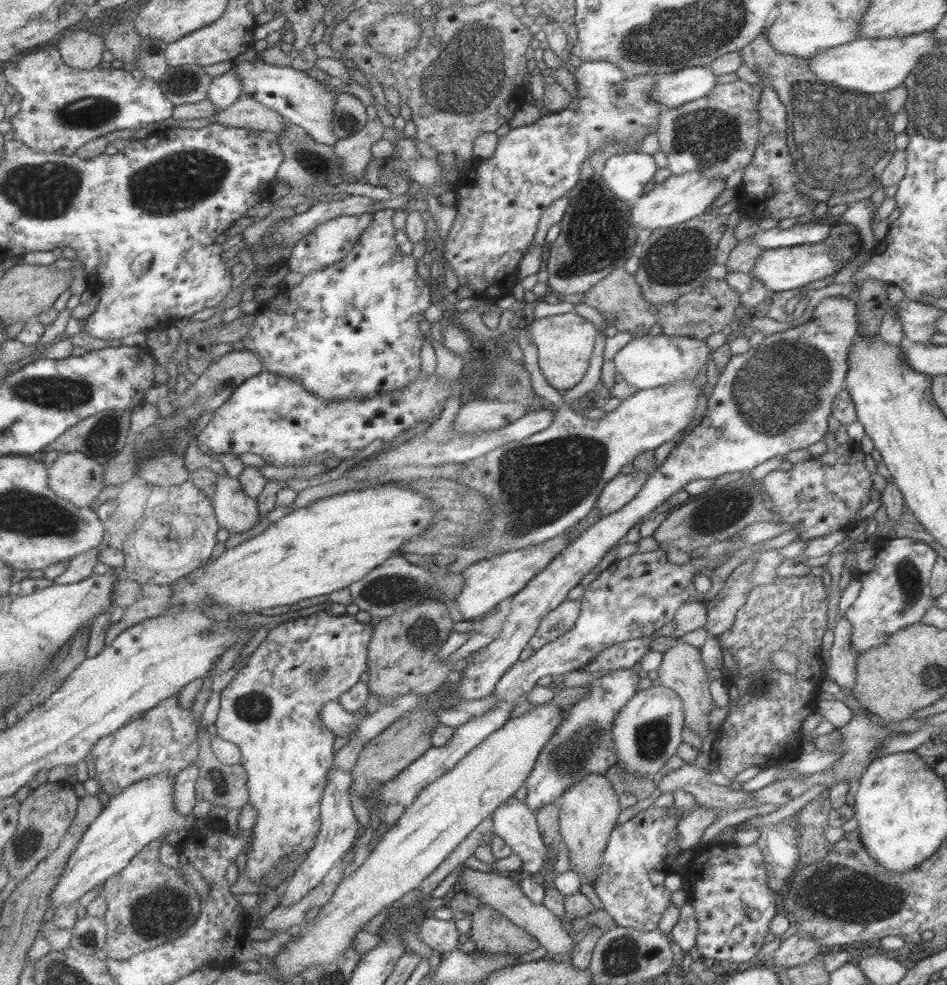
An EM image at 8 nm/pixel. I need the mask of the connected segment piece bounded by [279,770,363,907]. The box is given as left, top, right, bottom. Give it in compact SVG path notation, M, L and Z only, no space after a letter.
M334 770L334 772L331 773L331 781L326 785L324 797L322 798L322 830L318 835L317 844L314 846L313 850L309 851L305 862L301 864L299 870L297 870L293 878L290 879L290 882L281 890L281 901L279 905L289 907L303 900L309 892L315 890L315 887L323 882L323 879L326 878L335 864L344 856L347 856L354 848L356 840L359 838L363 829L363 827L359 825L359 820L357 820L353 808L351 808L353 804L351 804L349 788L352 787L354 780L355 778L353 778L352 772Z

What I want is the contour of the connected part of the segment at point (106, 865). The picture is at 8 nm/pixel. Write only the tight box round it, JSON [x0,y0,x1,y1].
[50,774,196,910]

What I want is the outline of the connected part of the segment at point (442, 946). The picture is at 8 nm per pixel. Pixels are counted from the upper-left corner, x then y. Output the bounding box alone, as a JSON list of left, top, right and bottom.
[418,917,461,954]

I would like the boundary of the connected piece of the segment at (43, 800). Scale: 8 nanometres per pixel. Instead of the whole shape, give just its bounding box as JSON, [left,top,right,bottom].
[3,781,79,883]

